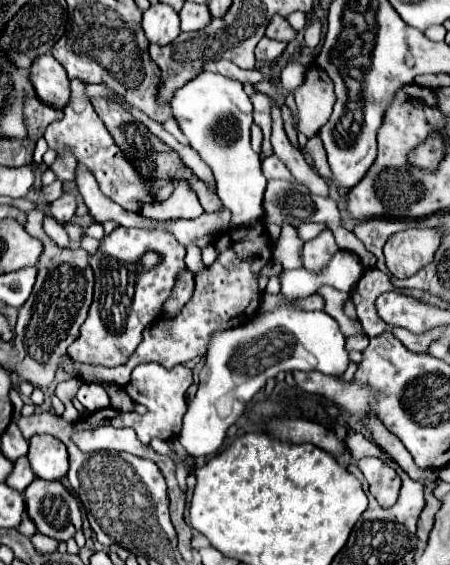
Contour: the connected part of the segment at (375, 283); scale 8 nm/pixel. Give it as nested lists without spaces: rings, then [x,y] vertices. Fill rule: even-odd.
[[[370,268],[362,274],[362,278],[358,280],[358,284],[352,290],[352,300],[356,304],[356,312],[358,312],[358,322],[362,324],[366,336],[374,338],[380,336],[384,330],[388,330],[388,326],[378,318],[376,308],[374,308],[374,300],[376,296],[394,290],[392,282],[388,280],[388,276],[384,272],[378,272],[378,268]]]

